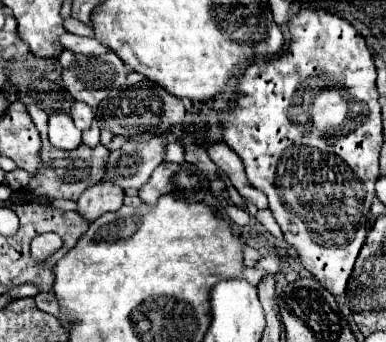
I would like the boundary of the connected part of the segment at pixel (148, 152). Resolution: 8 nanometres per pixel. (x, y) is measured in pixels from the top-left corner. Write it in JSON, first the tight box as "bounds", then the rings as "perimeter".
{"bounds":[104,136,166,190],"perimeter":[[[154,136],[146,142],[128,140],[120,150],[110,154],[104,180],[112,180],[120,188],[138,190],[144,186],[152,172],[164,162],[166,138]]]}

